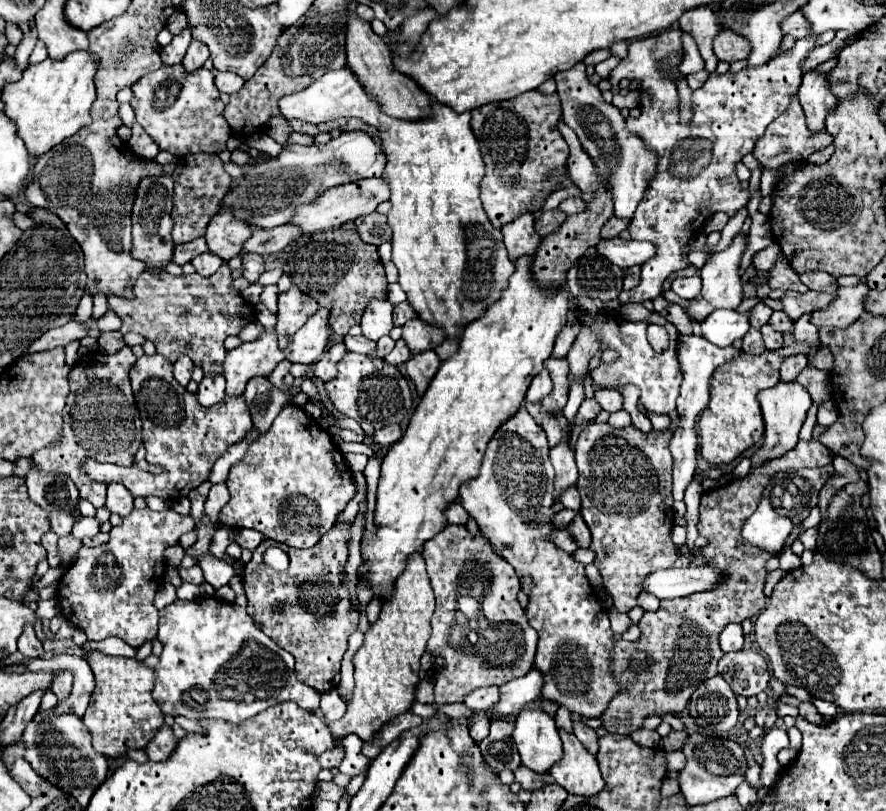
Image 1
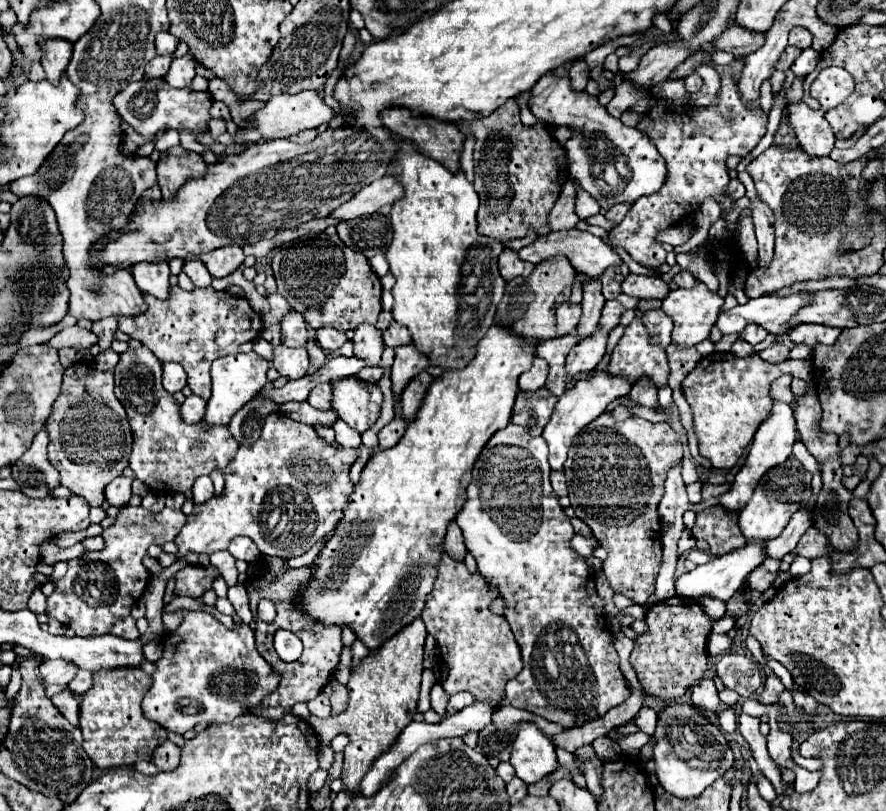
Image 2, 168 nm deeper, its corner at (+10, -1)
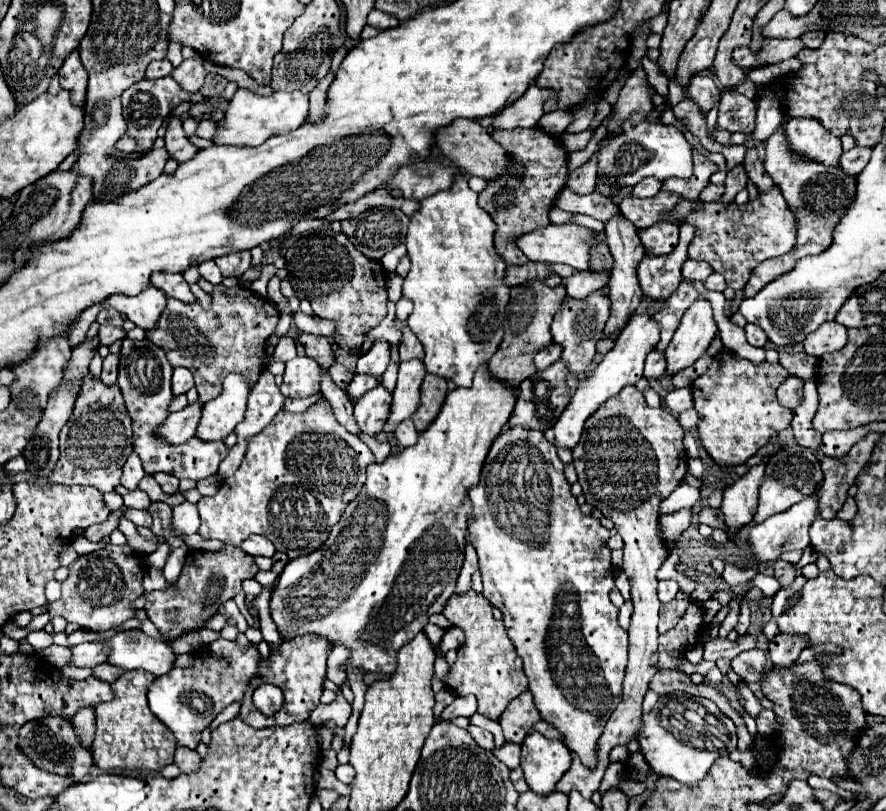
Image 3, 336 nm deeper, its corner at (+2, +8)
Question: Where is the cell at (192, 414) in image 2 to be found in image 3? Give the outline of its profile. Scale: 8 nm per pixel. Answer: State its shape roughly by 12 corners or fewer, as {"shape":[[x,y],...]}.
{"shape":[[202,402],[172,412],[160,426],[168,442],[186,442],[196,432]]}

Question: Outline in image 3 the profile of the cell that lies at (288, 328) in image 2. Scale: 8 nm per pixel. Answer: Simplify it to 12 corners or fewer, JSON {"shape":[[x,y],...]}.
{"shape":[[300,334],[298,342],[306,354],[324,370],[334,362],[330,340]]}

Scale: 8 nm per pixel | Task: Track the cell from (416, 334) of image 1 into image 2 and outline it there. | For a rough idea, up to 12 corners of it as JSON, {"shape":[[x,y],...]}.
{"shape":[[414,345],[396,347],[392,391],[402,389],[430,365]]}

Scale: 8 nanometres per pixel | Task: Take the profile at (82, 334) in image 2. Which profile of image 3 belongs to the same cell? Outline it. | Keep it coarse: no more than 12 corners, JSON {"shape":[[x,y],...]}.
{"shape":[[100,326],[100,344],[112,342],[126,338],[124,328]]}

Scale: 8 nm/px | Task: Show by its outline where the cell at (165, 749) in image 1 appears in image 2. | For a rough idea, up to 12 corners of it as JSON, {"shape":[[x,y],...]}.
{"shape":[[172,741],[156,747],[152,761],[160,771],[180,765],[180,747]]}

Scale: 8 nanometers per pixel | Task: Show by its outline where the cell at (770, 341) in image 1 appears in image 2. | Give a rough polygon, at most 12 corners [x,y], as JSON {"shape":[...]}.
{"shape":[[772,343],[760,357],[768,363],[782,363],[790,349],[782,343]]}

